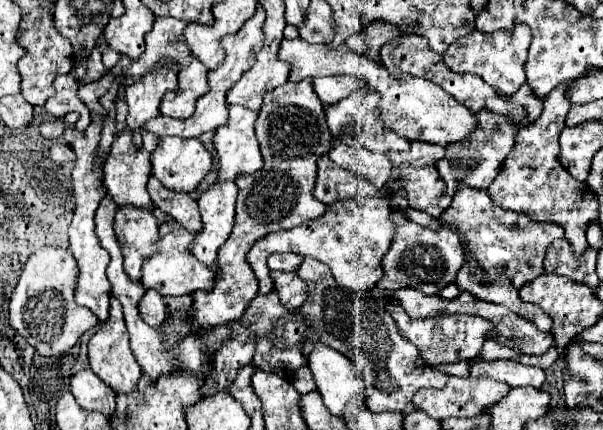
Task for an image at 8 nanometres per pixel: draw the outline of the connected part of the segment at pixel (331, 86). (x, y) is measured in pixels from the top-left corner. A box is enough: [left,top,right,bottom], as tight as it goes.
[313,76,363,106]

